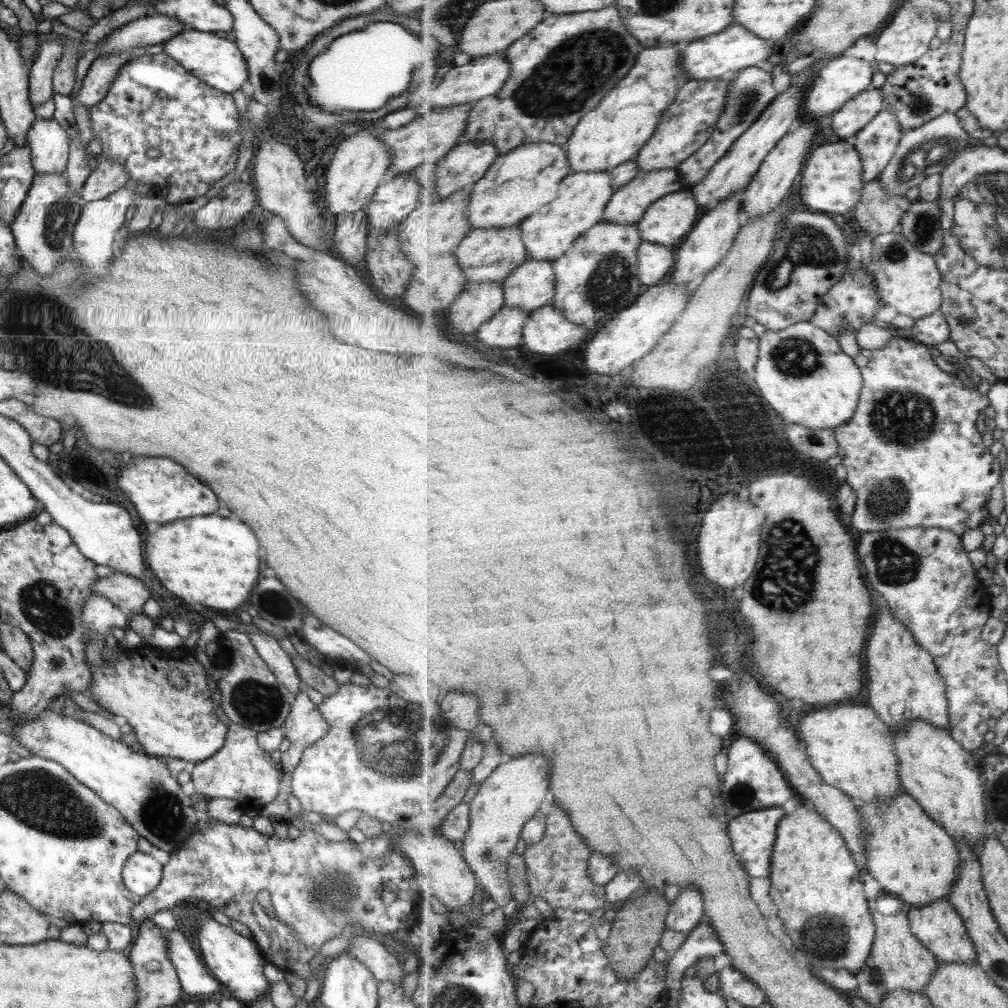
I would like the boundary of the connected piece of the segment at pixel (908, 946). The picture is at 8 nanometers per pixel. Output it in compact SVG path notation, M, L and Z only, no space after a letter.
M886 890L877 899L870 900L870 903L878 934L872 956L866 966L856 974L860 981L858 994L868 1003L878 1007L889 994L897 990L926 993L942 962L921 938L914 934L910 916L912 905L899 894Z

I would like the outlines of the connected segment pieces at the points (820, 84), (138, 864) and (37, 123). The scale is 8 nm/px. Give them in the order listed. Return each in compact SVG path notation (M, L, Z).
M842 55L832 59L826 68L820 70L820 75L815 78L807 93L806 108L812 119L837 113L846 106L848 101L852 101L857 94L873 88L874 74L876 74L874 66L863 58Z
M136 851L126 859L121 875L126 889L142 898L160 884L163 866L152 855Z
M37 118L27 132L27 146L31 148L31 161L37 174L64 174L69 159L69 135L56 119Z

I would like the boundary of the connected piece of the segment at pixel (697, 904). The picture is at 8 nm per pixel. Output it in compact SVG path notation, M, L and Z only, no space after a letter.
M686 888L673 902L667 928L691 933L708 916L705 900L698 888Z

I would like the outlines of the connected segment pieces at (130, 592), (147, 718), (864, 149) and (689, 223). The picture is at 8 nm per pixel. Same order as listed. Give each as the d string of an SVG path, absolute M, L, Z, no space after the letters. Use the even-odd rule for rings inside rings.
M112 571L91 586L91 594L98 593L106 597L113 605L123 611L140 612L142 606L151 597L146 583L132 575Z
M144 645L137 649L126 648L122 652L120 649L114 648L111 659L104 659L102 664L97 666L91 665L86 658L84 659L91 674L87 694L104 710L108 710L113 716L132 726L147 755L156 758L182 759L193 766L198 762L204 762L210 756L214 756L224 746L228 725L216 717L216 709L211 699L206 672L190 648L181 647L171 651L163 651L158 647ZM172 669L180 669L189 683L182 688L174 688L167 679L167 674Z
M884 109L853 140L862 155L865 180L876 181L896 156L903 139L904 128L891 110Z
M684 189L655 202L638 225L646 241L672 247L687 239L699 219L697 195Z

